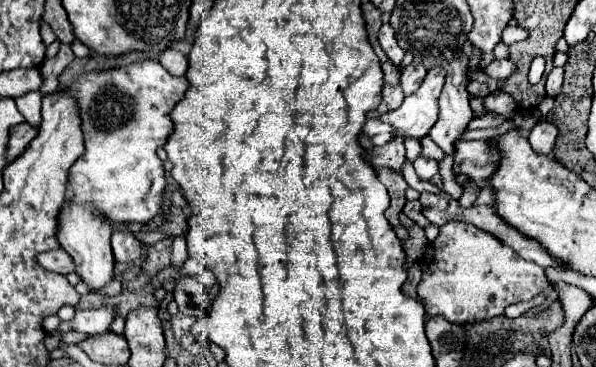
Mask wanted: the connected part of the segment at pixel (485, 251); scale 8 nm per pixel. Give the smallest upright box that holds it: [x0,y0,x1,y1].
[417,220,549,324]

